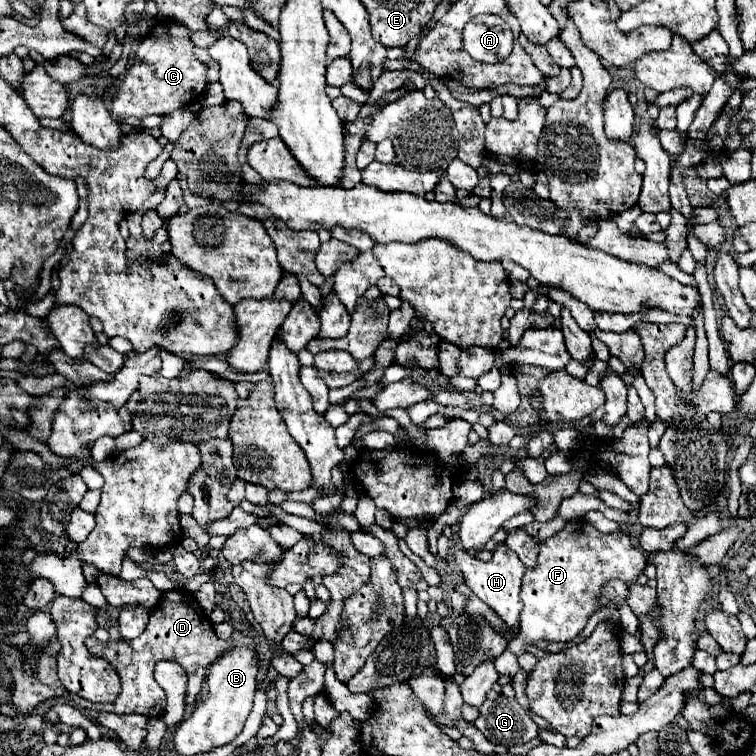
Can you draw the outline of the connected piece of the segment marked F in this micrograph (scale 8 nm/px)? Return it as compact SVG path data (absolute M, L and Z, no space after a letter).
M587 520L567 522L567 526L545 540L539 550L537 568L527 570L521 586L521 630L507 648L523 654L527 644L535 640L571 642L587 624L589 616L599 608L599 592L607 580L619 578L627 584L637 580L645 568L645 556L633 546L631 538L617 532L603 534Z

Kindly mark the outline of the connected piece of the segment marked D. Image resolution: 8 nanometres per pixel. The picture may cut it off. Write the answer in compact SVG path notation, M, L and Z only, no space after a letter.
M171 590L161 596L159 604L161 606L155 606L151 614L147 630L135 640L109 640L107 644L103 644L95 636L89 636L89 648L95 648L95 654L105 652L107 662L113 664L113 668L117 668L121 676L119 700L115 700L113 704L103 704L101 708L99 706L95 708L95 704L89 704L89 708L101 710L101 712L113 712L113 714L143 714L151 718L161 718L165 712L165 692L155 682L153 668L157 660L169 660L169 658L173 662L179 662L189 676L187 704L196 702L209 664L213 664L213 660L217 660L217 656L229 650L233 644L227 640L219 640L215 636L209 618L203 614L193 594Z

